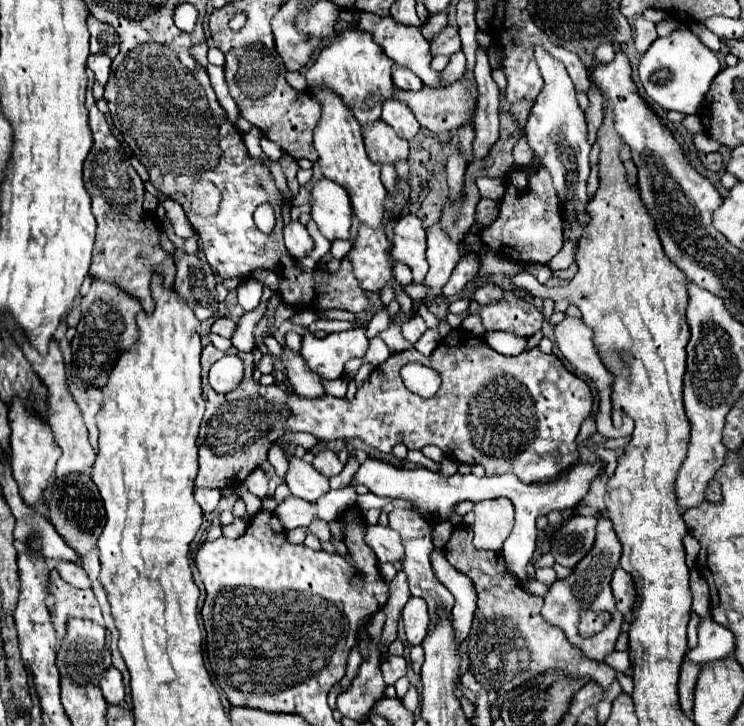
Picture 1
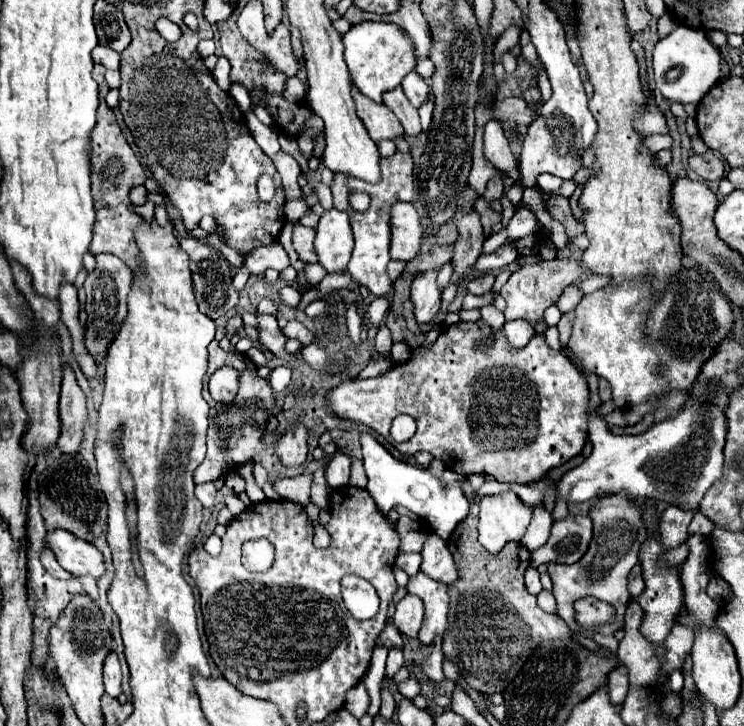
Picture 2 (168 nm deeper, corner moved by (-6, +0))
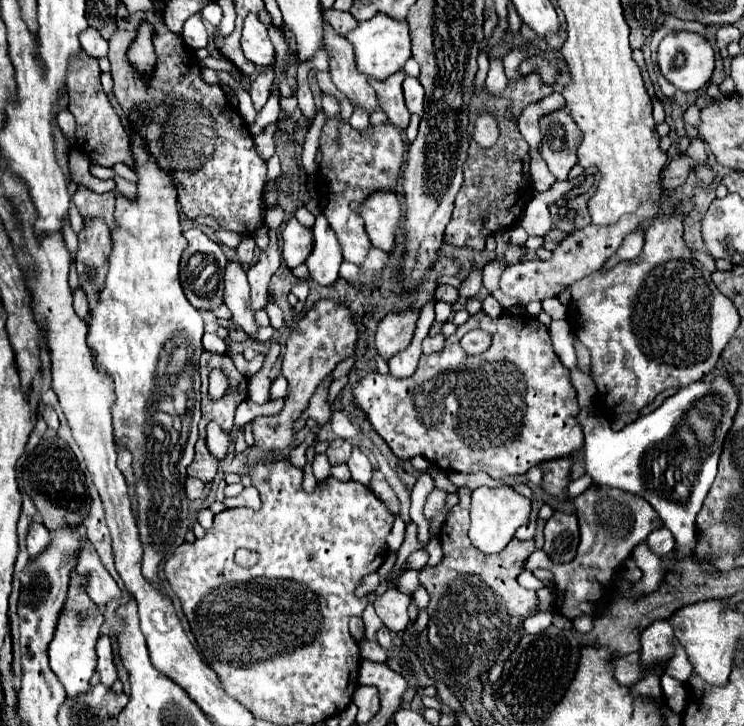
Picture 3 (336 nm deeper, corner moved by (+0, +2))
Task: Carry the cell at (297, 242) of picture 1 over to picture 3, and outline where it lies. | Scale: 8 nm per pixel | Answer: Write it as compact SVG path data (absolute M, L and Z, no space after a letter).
M291 217L287 221L281 237L283 237L283 259L287 261L287 265L293 269L293 267L305 263L305 259L309 257L309 253L313 249L311 229L303 227L295 217Z

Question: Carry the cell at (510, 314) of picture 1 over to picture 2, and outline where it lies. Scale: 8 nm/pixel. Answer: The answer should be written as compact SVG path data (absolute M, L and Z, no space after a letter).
M557 257L557 259L551 259L551 261L541 261L537 265L523 265L523 267L519 267L511 275L511 279L503 285L503 289L501 289L501 295L507 301L505 319L511 321L511 319L523 317L523 319L535 323L537 319L543 317L543 311L549 305L557 303L557 299L563 293L563 289L567 285L571 285L571 283L577 283L581 275L583 275L583 267L573 257Z

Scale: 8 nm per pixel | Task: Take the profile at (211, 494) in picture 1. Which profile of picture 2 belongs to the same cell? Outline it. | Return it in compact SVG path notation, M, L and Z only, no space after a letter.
M203 483L195 487L195 495L197 499L203 503L203 507L213 507L217 501L217 489L213 483Z

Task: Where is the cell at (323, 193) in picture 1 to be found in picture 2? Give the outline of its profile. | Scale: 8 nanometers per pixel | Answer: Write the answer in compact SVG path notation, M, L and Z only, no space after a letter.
M329 209L321 215L319 225L317 225L317 235L315 235L315 251L319 255L319 265L323 265L327 273L337 273L337 271L347 269L347 263L349 263L351 251L353 251L353 233L351 233L347 213Z

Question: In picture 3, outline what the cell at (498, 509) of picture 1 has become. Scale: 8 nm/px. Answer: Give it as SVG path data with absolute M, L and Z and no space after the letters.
M507 485L497 487L497 489L479 487L471 495L469 539L483 553L501 553L505 545L511 541L511 537L515 535L515 531L529 521L529 515L531 515L531 501L515 493L511 487Z

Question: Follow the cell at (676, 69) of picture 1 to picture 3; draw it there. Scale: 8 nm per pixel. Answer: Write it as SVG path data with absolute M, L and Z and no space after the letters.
M679 31L679 33L671 33L667 35L657 49L657 65L661 69L661 75L679 91L699 91L701 87L705 87L711 79L713 67L715 67L715 59L713 59L713 49L707 43L705 37L697 35L697 33L689 33L689 31Z

